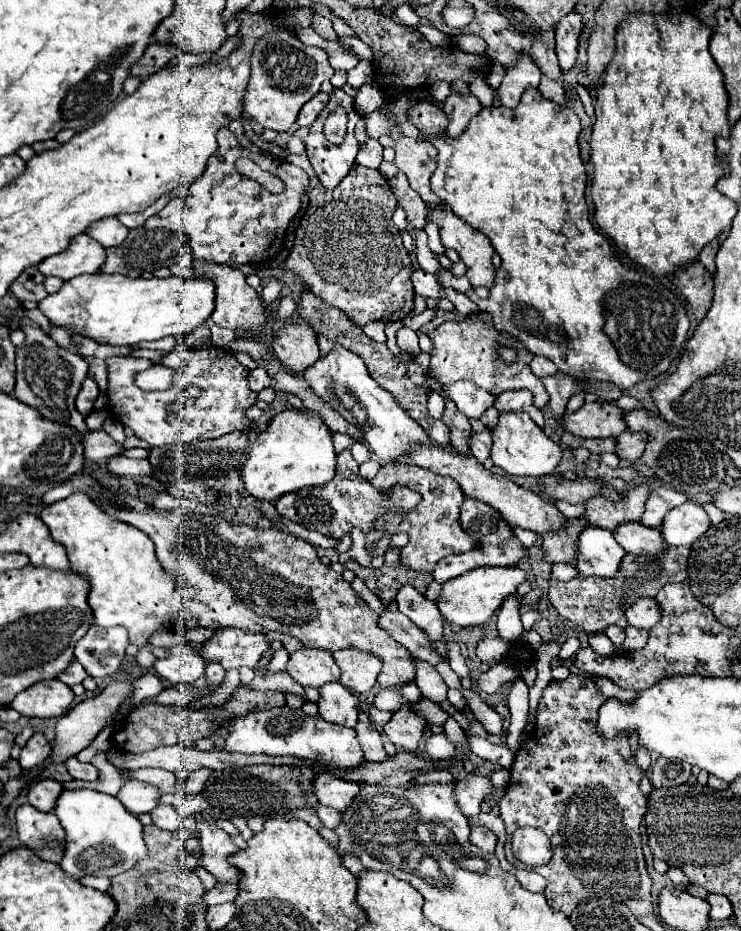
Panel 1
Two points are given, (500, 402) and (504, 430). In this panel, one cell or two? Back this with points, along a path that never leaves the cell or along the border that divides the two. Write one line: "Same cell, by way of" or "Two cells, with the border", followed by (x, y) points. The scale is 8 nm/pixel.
Two cells, with the border (499, 412), (525, 412), (527, 413), (527, 415), (530, 415), (530, 418), (541, 429), (543, 429)

